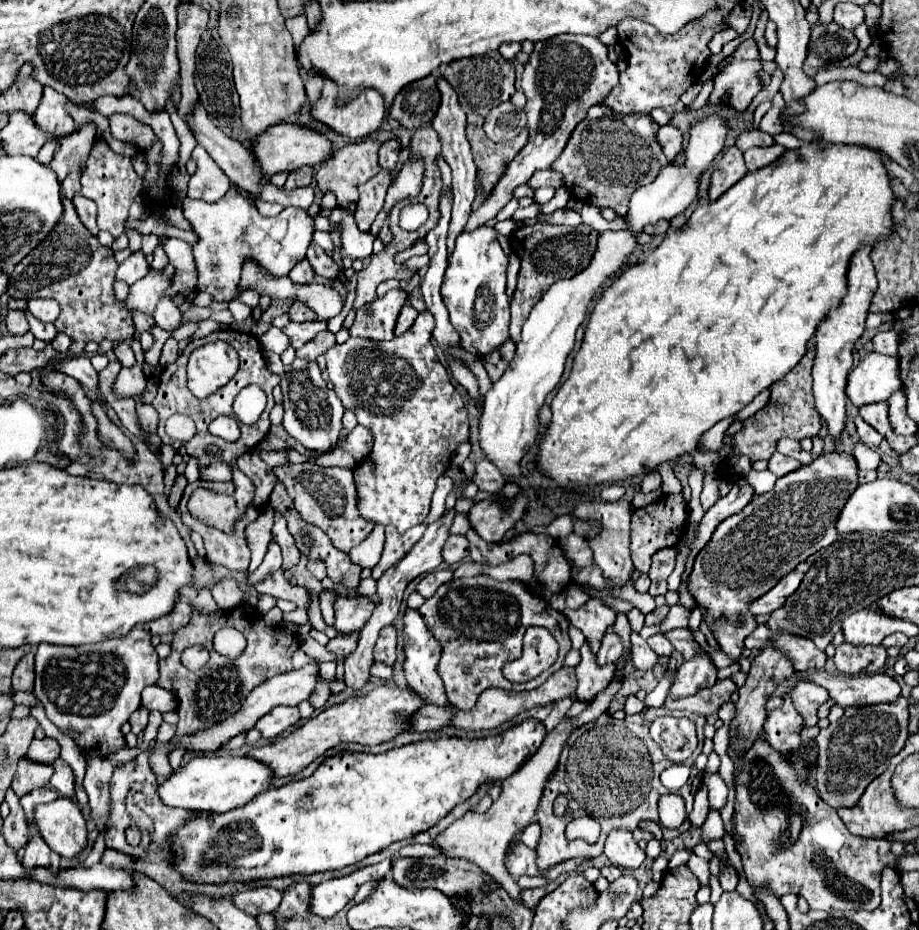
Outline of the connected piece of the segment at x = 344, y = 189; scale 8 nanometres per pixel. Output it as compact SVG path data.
M365 138L365 140L359 140L359 142L353 142L353 144L345 144L343 148L335 150L333 156L329 160L325 160L317 172L315 172L315 178L317 178L317 186L327 192L327 190L333 190L337 194L337 198L341 198L341 206L345 206L347 202L355 202L359 198L357 194L357 186L365 184L375 172L379 172L379 162L377 162L377 150L379 150L379 144L377 140L371 140L371 138Z

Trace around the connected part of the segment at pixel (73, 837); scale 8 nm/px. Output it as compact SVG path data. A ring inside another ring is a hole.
M69 798L35 808L35 822L43 840L65 858L77 858L87 848L87 826L79 806Z

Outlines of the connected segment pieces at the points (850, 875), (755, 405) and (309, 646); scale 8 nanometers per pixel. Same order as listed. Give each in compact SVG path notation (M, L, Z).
M757 738L753 748L741 752L741 760L735 760L741 768L735 778L735 816L733 816L733 836L735 850L741 854L743 870L751 886L767 888L777 898L793 892L803 896L813 910L873 910L879 906L879 880L885 866L895 866L895 856L889 850L889 842L865 840L865 836L853 836L841 822L835 808L829 808L817 792L807 784L807 778L799 774L789 762L781 758L773 746Z
M769 390L761 392L759 396L755 396L755 400L753 400L753 402L751 402L747 408L743 408L743 410L741 410L741 412L735 416L735 420L737 420L737 422L747 420L747 418L749 418L749 416L753 416L755 412L759 412L759 410L761 410L761 408L763 408L767 402L769 402Z
M308 637L308 640L303 641L300 649L316 662L320 663L334 661L337 658L332 652L329 652L325 646L319 644L312 637Z

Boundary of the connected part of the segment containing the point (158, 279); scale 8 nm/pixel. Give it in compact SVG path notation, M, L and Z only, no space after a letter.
M149 270L149 274L141 280L137 280L129 288L129 296L125 300L129 312L143 312L143 314L153 314L159 300L165 298L165 292L169 290L173 282L173 276L163 274L163 270Z

